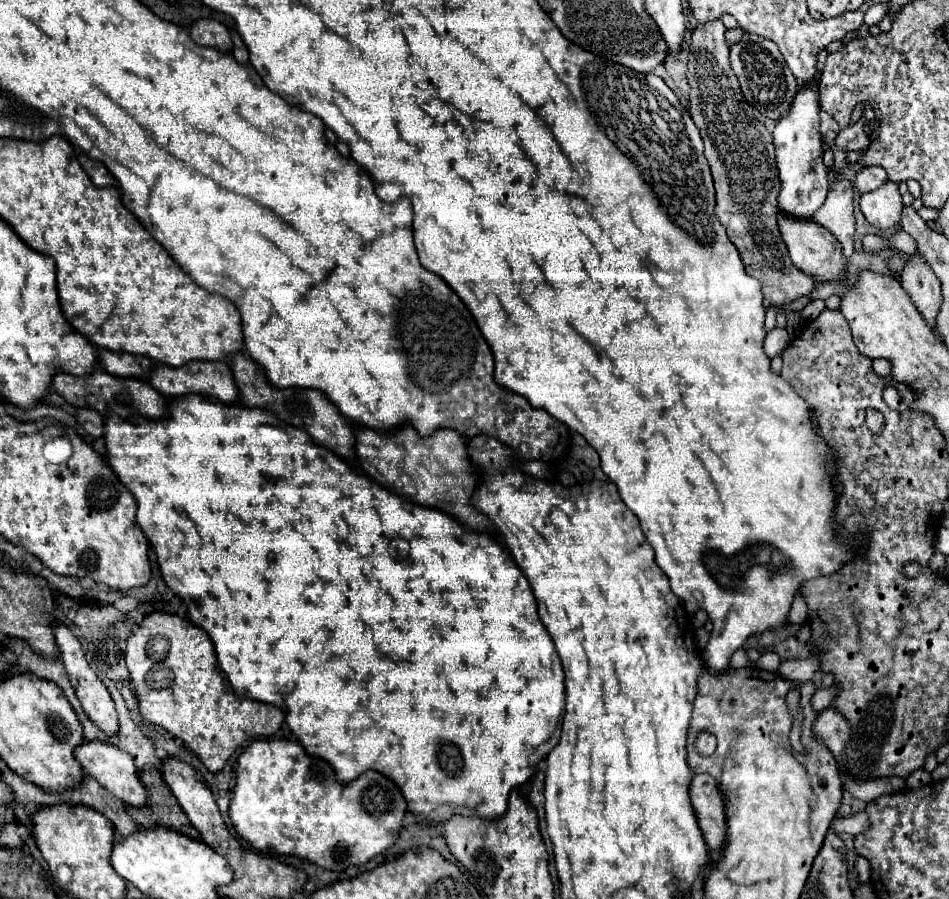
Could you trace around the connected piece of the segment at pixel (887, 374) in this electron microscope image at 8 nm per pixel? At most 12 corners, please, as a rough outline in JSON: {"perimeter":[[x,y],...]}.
{"perimeter":[[874,359],[873,369],[888,381],[892,378],[892,365],[888,360]]}

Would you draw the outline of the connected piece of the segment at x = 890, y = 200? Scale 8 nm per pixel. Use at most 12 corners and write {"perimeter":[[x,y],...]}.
{"perimeter":[[898,184],[862,194],[862,214],[878,230],[898,226]]}

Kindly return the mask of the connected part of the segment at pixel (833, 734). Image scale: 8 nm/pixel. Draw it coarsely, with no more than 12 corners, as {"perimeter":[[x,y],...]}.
{"perimeter":[[832,708],[818,714],[812,734],[840,760],[848,724]]}

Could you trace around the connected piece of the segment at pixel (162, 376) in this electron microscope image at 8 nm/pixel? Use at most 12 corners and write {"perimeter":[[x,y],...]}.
{"perimeter":[[226,362],[156,366],[150,384],[164,396],[208,394],[238,402]]}

